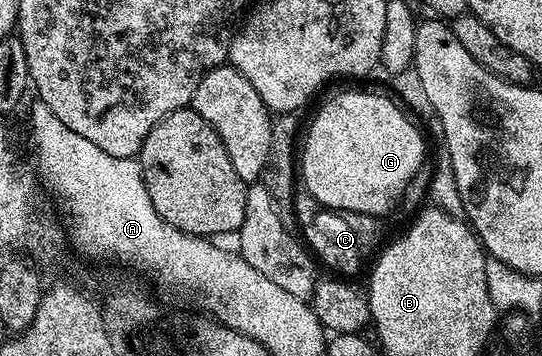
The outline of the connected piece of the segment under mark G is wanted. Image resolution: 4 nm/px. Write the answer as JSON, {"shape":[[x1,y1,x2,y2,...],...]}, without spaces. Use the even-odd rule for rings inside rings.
{"shape":[[340,93,317,111,304,141,304,154,298,157,299,176,317,206,383,218,415,179,424,161,426,137,421,126,389,97]]}

